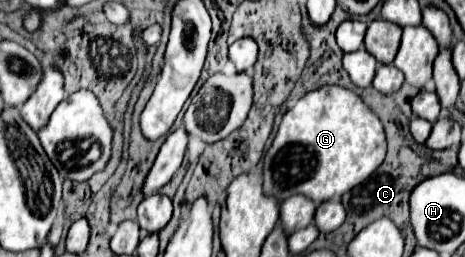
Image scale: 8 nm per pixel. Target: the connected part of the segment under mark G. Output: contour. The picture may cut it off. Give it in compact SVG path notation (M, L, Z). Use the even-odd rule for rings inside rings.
M322 86L304 94L296 106L284 114L272 146L262 158L262 188L266 196L274 196L278 202L284 202L294 194L302 194L318 206L326 200L340 200L342 194L362 184L382 164L384 156L386 136L382 124L368 110L368 106L360 102L358 94L342 90L340 86Z

